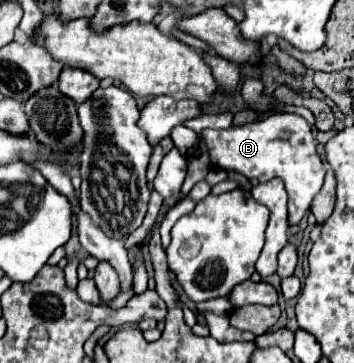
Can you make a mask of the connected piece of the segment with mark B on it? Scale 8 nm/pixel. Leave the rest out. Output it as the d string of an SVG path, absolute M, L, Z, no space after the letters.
M276 111L242 127L228 127L222 131L206 129L202 133L202 139L208 145L210 161L214 167L238 171L248 179L258 179L260 183L266 183L274 177L282 179L290 201L288 203L290 225L298 225L302 217L310 211L310 203L324 183L326 169L316 153L314 135L306 119L294 113Z

